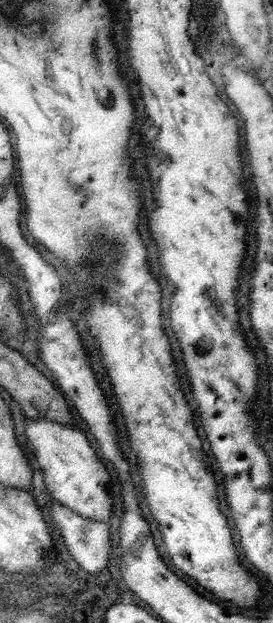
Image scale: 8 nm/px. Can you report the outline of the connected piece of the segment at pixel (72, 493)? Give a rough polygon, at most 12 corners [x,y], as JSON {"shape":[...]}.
{"shape":[[25,419],[51,497],[107,524],[109,472],[75,425]]}

